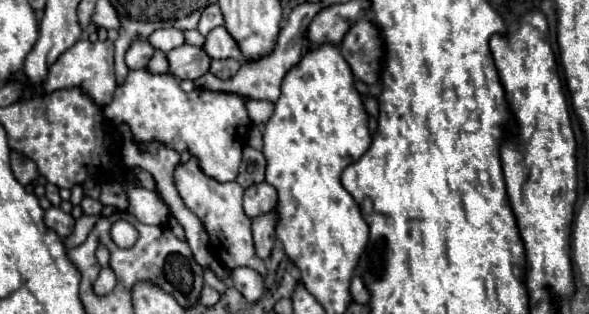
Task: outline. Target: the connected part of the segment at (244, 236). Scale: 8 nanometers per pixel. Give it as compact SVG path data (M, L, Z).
M189 158L189 162L181 164L175 170L175 184L179 188L179 194L183 196L183 202L191 212L197 214L197 218L203 222L207 234L209 234L209 252L223 262L229 270L239 266L249 266L257 270L263 278L267 276L265 262L255 256L253 248L253 236L251 236L251 220L247 220L247 214L243 212L243 188L237 182L217 182L207 178L197 160Z

